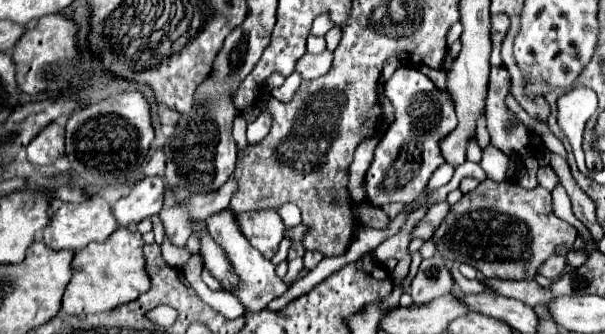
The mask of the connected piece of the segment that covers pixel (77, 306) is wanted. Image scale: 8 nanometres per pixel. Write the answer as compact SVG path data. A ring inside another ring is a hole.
M120 227L112 233L106 243L90 243L84 249L76 251L72 259L72 279L64 291L62 311L68 315L86 315L86 313L102 313L132 299L138 299L150 287L150 279L144 267L144 241L136 231L128 231Z

